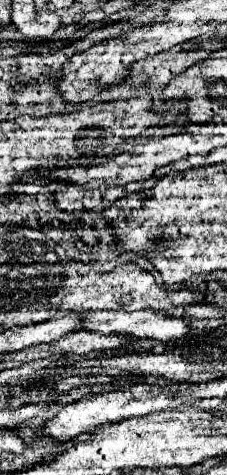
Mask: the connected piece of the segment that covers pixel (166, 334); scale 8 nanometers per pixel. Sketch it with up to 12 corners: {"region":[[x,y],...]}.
{"region":[[155,310],[85,312],[81,330],[169,342],[189,324]]}

